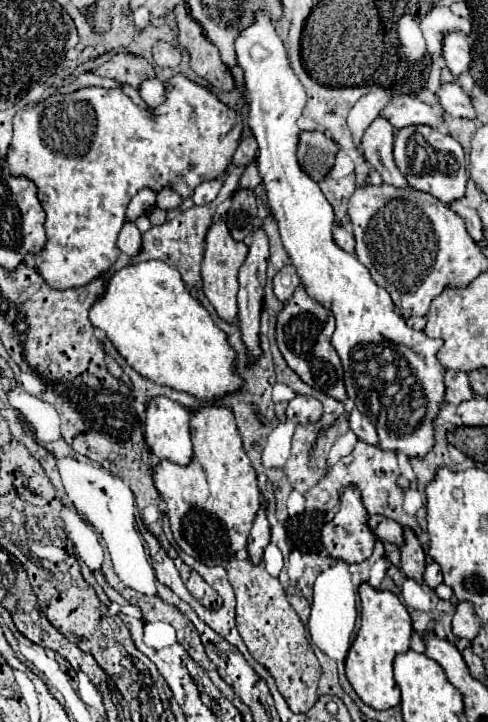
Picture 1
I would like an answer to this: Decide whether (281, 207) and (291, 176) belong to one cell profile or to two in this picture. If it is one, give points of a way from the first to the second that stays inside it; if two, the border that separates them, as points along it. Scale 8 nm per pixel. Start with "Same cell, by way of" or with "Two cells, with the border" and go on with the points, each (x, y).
Same cell, by way of (277, 205)

